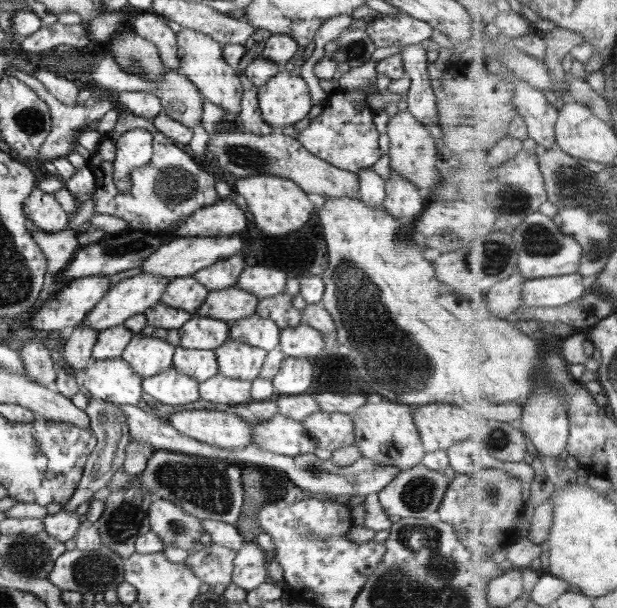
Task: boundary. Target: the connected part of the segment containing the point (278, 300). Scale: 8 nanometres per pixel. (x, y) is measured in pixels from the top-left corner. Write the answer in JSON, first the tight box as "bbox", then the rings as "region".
{"bbox":[257,291,304,329],"region":[[[286,291],[259,299],[257,314],[262,318],[272,319],[281,329],[304,324],[302,310],[292,305],[292,296]]]}

